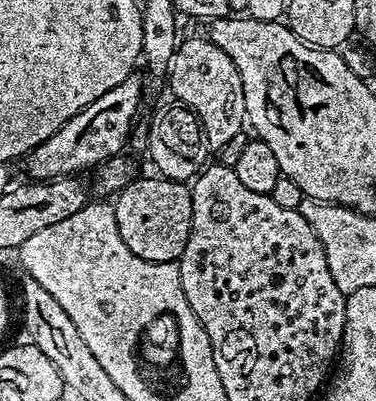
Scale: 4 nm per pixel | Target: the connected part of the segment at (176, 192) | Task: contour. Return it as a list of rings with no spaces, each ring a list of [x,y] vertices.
[[[138,177],[132,185],[124,187],[116,196],[113,212],[119,225],[119,233],[131,249],[143,261],[172,263],[180,260],[189,240],[193,224],[193,192],[184,182],[156,177]]]

